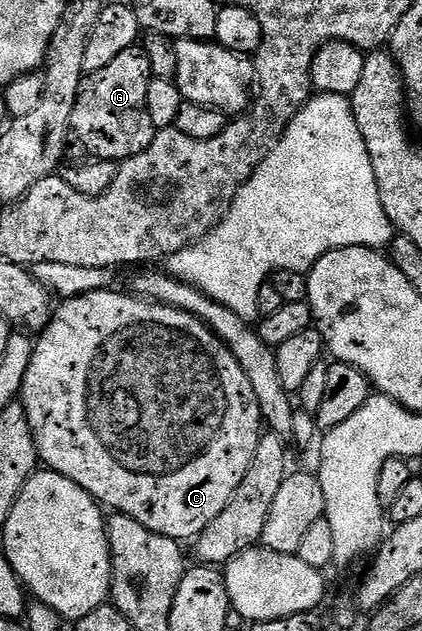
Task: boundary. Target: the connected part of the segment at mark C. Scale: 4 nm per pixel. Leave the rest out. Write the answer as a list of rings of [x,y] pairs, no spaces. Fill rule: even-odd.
[[[114,287],[93,289],[79,297],[65,298],[59,304],[62,306],[53,310],[46,328],[37,334],[34,341],[32,363],[28,363],[28,371],[24,375],[20,403],[32,427],[38,460],[49,472],[72,479],[72,483],[84,487],[84,491],[88,491],[88,495],[92,495],[99,505],[114,513],[128,515],[136,519],[136,523],[144,523],[148,531],[156,531],[156,535],[164,535],[179,543],[190,543],[200,536],[208,523],[212,523],[212,519],[216,519],[216,515],[220,515],[220,511],[224,511],[224,507],[230,505],[240,487],[256,455],[256,443],[264,432],[260,403],[256,403],[252,383],[248,383],[248,375],[240,371],[240,363],[236,363],[229,345],[214,334],[209,325],[191,313],[168,305],[155,305],[144,297],[129,292],[117,293],[116,290]]]

